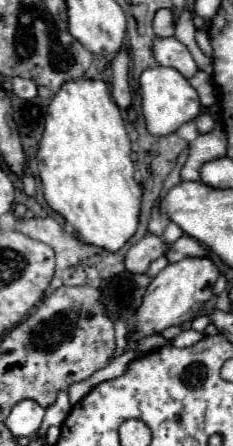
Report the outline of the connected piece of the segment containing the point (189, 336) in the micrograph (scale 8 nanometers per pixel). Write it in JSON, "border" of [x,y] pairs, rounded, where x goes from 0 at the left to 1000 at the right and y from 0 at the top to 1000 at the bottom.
{"border":[[[781,740],[747,762],[738,762],[738,776],[764,776],[764,780],[798,780],[798,776],[824,776],[841,771],[850,762],[867,762],[876,749],[867,744],[833,744],[833,740]]]}

